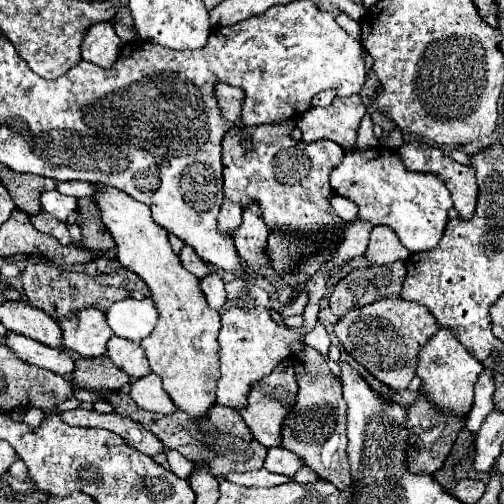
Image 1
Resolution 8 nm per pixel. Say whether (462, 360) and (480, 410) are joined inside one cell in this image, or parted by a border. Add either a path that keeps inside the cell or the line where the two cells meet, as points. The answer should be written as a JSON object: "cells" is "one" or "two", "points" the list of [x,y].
{"cells":"two","points":[[467,414],[471,411],[472,405],[474,404],[474,387],[476,381],[478,380],[479,374],[483,371],[483,366]]}

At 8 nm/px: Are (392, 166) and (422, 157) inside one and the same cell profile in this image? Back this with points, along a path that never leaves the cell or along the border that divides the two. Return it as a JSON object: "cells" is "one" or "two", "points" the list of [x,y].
{"cells":"two","points":[[396,151],[408,171],[433,173],[446,181],[453,199],[453,207]]}

